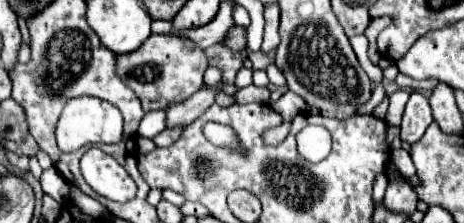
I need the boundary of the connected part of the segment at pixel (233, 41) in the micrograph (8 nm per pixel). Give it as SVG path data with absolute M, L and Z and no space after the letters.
M234 27L234 29L230 31L230 37L228 37L226 41L228 41L228 48L232 49L232 51L242 51L244 47L246 47L246 29Z

